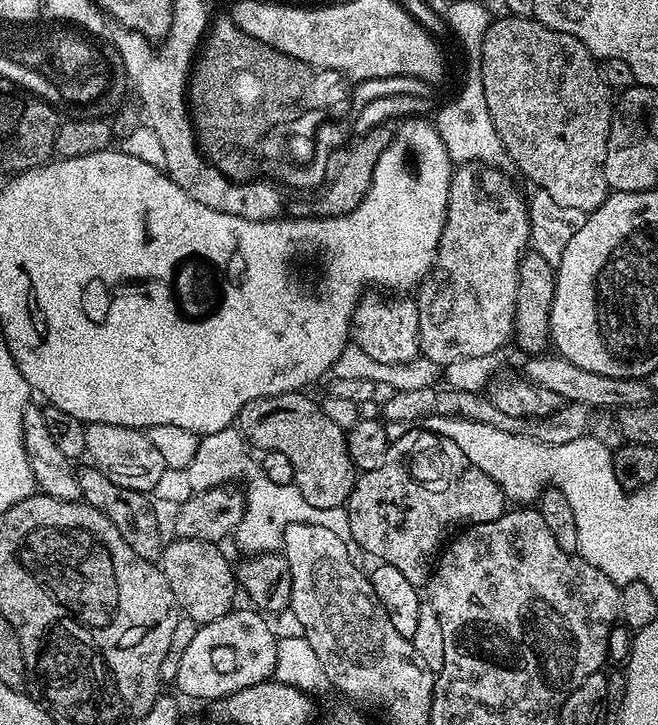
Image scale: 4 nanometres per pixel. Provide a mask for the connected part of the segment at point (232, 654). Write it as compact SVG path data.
M233 610L214 622L197 627L194 639L178 662L174 687L181 697L215 702L238 690L246 690L246 686L273 679L278 636L272 633L271 626L264 621L267 619L259 611L251 611Z

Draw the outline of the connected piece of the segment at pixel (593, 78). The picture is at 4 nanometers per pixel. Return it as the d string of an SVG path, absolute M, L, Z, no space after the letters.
M501 15L501 20L493 19L486 30L485 38L481 42L481 78L484 93L486 94L486 106L490 110L490 116L494 126L498 130L498 138L502 138L504 150L509 161L516 163L516 168L535 186L539 191L550 194L554 202L561 206L571 206L574 210L582 210L586 214L593 212L610 195L610 189L606 182L606 146L610 138L610 126L614 111L614 100L610 95L610 89L602 82L598 74L598 60L592 55L590 49L582 46L578 38L566 34L562 30L554 30L546 26L541 20L532 16Z

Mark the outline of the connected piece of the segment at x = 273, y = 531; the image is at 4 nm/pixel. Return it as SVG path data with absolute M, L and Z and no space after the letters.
M239 427L223 428L200 440L196 456L187 469L194 492L223 488L233 482L240 482L236 480L244 476L245 482L248 483L248 488L246 487L244 492L244 516L234 533L234 541L236 540L237 546L244 551L244 554L279 553L284 542L285 530L292 524L306 522L326 526L326 530L334 530L334 534L338 534L338 538L346 542L348 553L354 563L358 565L365 563L366 553L362 550L362 546L358 546L358 542L354 542L354 534L350 534L350 518L344 508L310 506L310 502L302 498L295 483L277 486L276 483L270 482L270 478L264 476L264 471L258 466L254 456L252 460L251 454L253 455Z

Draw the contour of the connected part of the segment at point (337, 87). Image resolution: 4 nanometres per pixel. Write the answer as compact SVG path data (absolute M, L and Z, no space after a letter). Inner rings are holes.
M215 15L189 75L188 115L192 117L196 143L205 160L220 173L226 170L226 177L234 174L237 182L248 181L248 174L256 170L256 164L268 160L268 150L270 154L280 152L288 154L289 159L308 163L315 152L316 126L328 115L338 116L349 111L350 88L345 83L343 73L328 69L318 71L312 65L303 64L300 59L282 54L268 43L246 34L233 22L231 15Z

